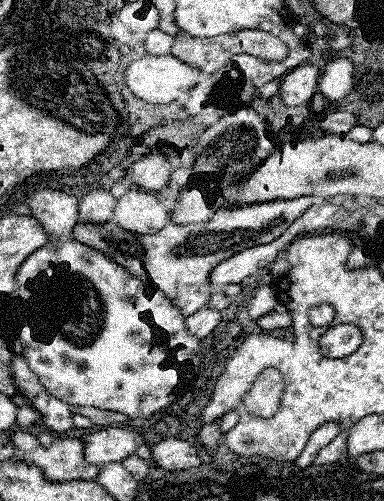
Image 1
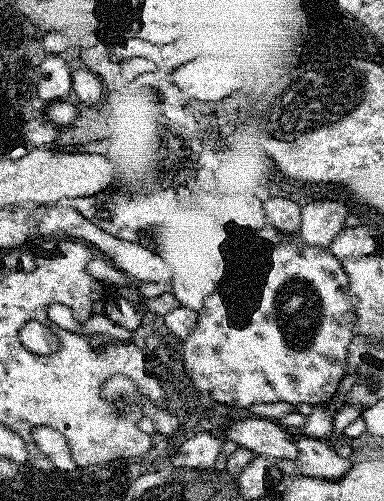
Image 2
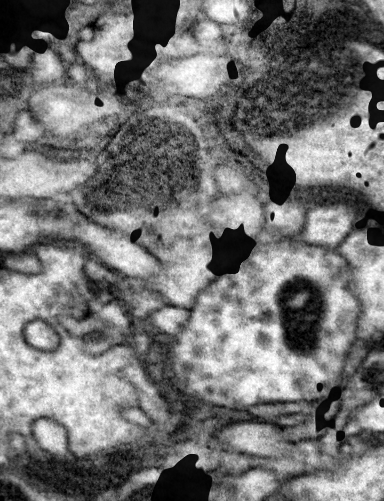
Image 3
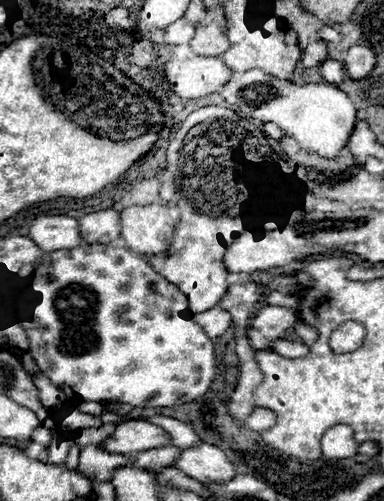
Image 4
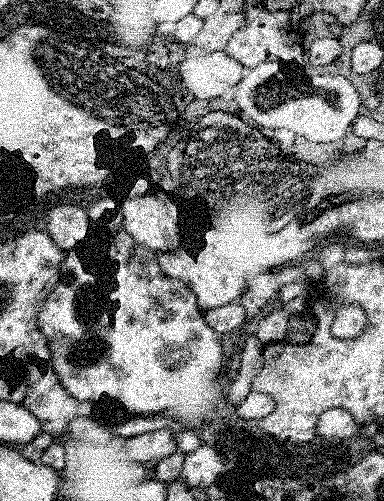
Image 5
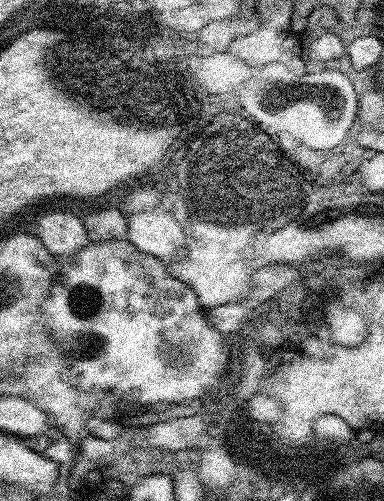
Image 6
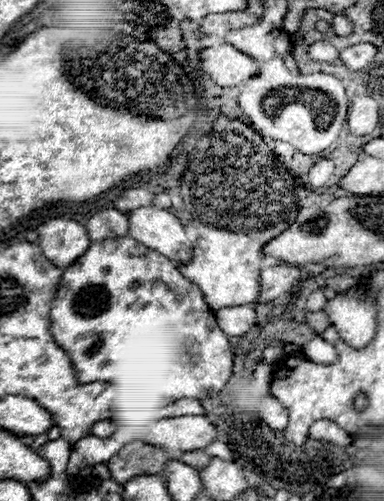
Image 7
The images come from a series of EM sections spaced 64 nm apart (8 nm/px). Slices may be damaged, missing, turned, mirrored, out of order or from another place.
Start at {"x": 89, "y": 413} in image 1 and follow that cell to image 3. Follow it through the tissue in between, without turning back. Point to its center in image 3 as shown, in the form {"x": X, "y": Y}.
{"x": 268, "y": 410}

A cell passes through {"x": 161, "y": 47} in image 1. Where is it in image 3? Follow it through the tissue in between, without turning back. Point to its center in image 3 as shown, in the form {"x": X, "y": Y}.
{"x": 206, "y": 32}

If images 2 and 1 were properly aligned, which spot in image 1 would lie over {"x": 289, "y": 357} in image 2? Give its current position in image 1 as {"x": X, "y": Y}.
{"x": 90, "y": 361}

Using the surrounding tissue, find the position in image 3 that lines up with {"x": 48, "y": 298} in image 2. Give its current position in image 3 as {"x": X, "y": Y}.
{"x": 51, "y": 298}

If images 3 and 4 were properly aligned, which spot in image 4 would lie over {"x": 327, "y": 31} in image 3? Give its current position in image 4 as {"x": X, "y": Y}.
{"x": 58, "y": 31}

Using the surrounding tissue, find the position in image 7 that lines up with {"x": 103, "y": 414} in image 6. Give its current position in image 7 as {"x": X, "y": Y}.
{"x": 97, "y": 411}

